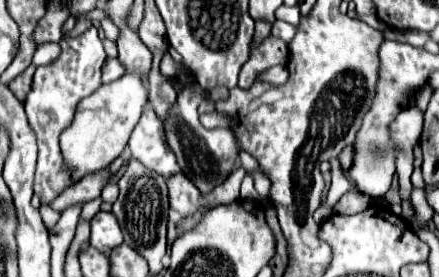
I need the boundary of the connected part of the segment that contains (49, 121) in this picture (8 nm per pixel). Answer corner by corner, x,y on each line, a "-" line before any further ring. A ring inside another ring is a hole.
94,26
88,28
78,38
62,38
60,48
62,52
54,62
36,68
32,90
28,92
24,102
28,122
38,136
38,166
36,166
34,192
40,196
42,204
52,202
68,186
68,168
60,154
58,136
72,122
78,100
92,94
102,84
100,68
106,60
102,40
98,38
98,30

